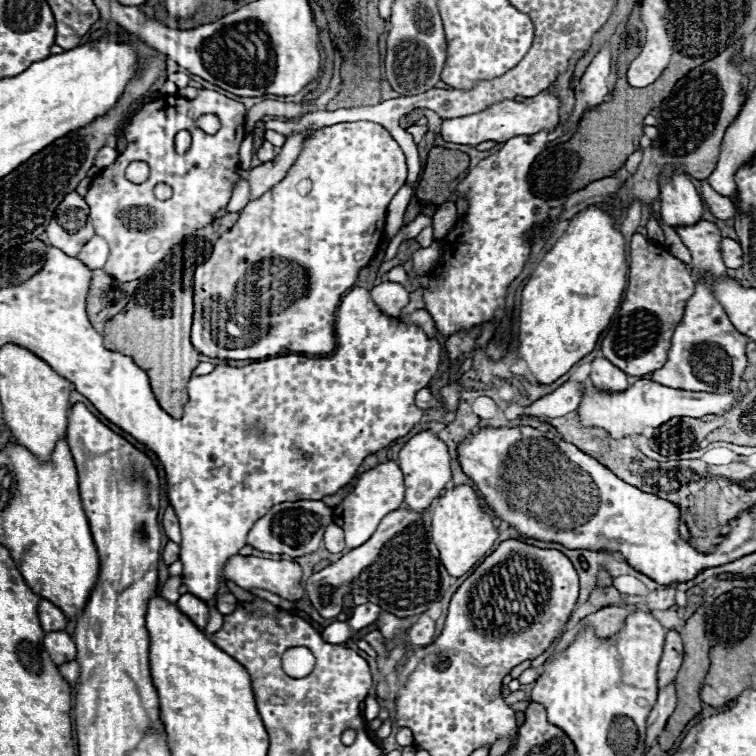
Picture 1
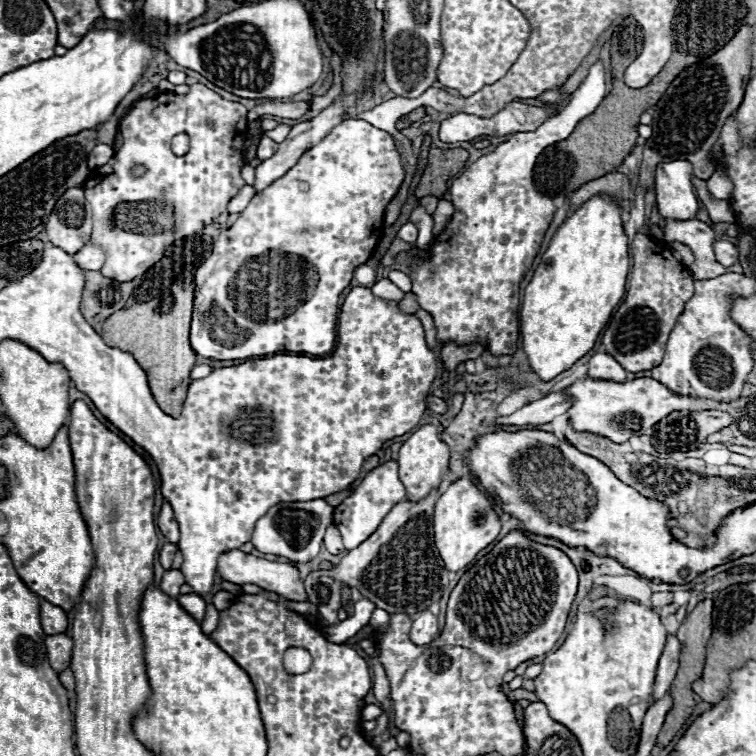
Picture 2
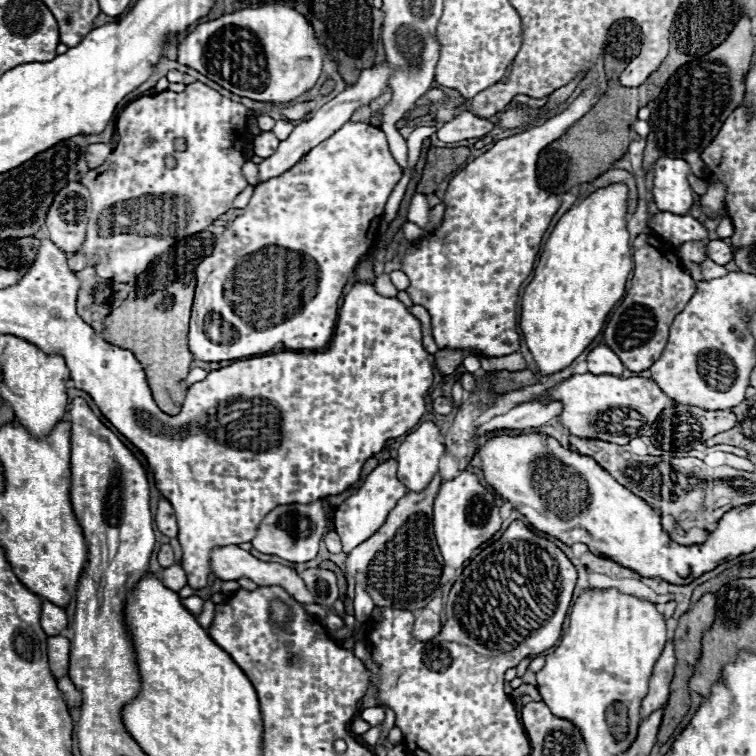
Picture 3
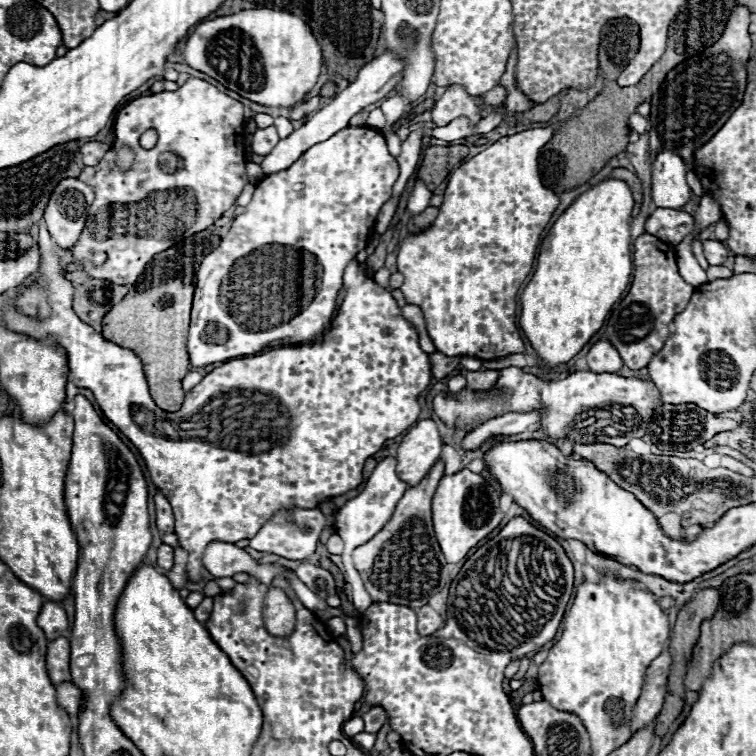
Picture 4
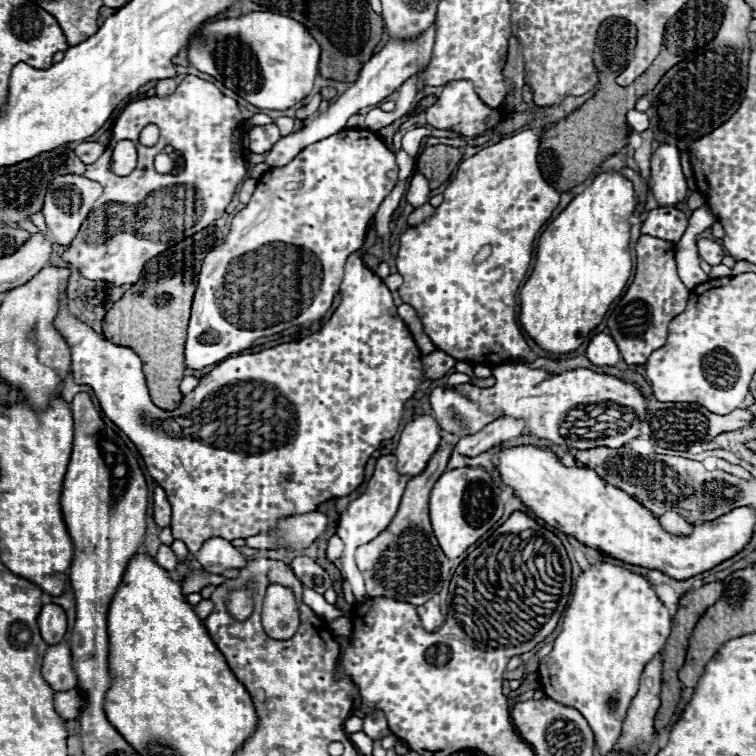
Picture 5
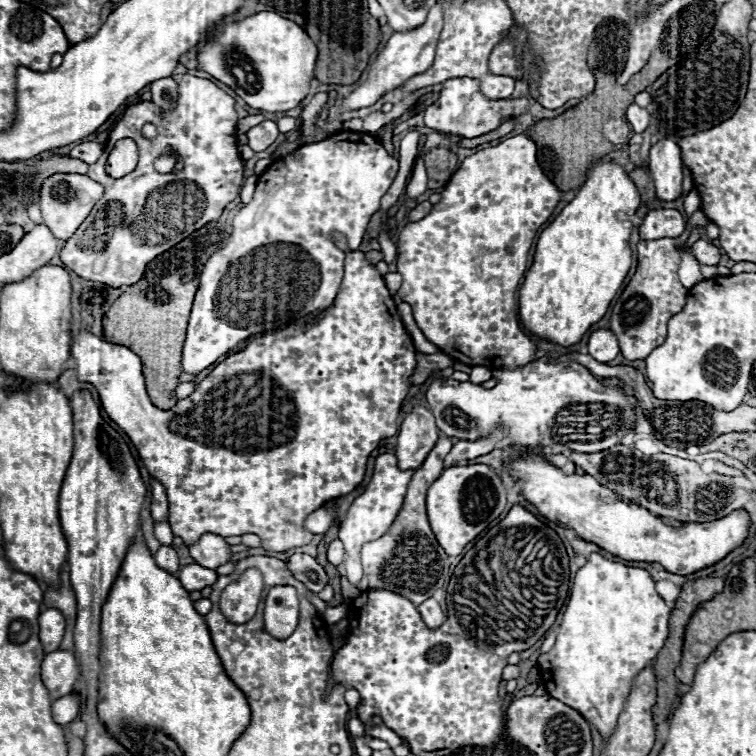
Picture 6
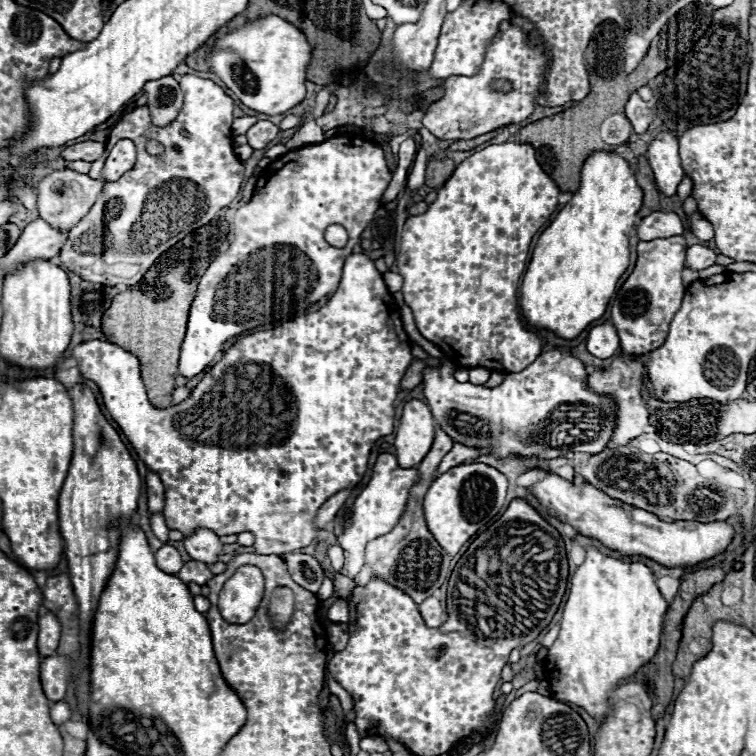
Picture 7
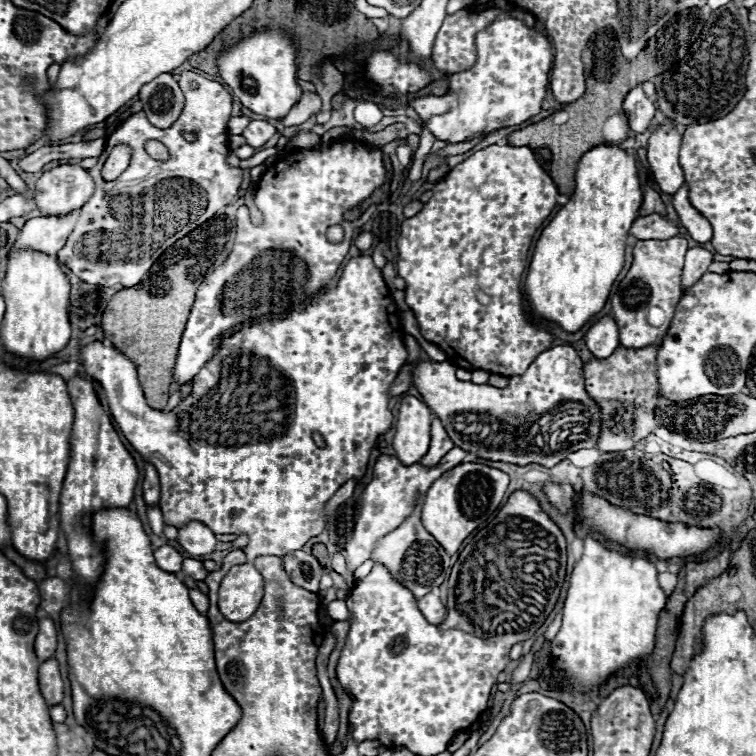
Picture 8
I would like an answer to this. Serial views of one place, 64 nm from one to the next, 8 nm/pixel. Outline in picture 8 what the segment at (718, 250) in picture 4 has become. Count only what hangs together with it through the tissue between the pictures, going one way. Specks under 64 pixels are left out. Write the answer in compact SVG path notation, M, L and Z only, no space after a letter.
M700 246L688 248L684 270L682 270L682 290L686 290L698 278L702 278L706 268L712 264L712 258L714 258L714 254L708 252L706 248L700 248Z

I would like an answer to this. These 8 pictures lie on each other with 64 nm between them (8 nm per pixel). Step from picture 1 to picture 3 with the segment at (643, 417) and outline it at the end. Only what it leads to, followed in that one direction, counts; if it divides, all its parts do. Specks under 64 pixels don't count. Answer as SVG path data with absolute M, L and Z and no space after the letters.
M574 374L572 378L562 382L558 388L548 392L540 400L548 400L548 398L560 400L564 404L564 410L558 416L558 420L574 436L600 438L600 440L614 442L614 444L620 444L620 438L616 438L616 434L604 434L604 432L596 430L596 418L600 418L600 414L604 414L604 410L614 410L614 408L618 408L618 410L630 408L630 410L636 410L636 412L640 410L640 414L646 418L646 422L654 422L666 408L680 406L678 402L672 402L652 378L636 378L636 376L632 376L632 378L616 378L616 376L608 376L608 374L602 374L602 376Z

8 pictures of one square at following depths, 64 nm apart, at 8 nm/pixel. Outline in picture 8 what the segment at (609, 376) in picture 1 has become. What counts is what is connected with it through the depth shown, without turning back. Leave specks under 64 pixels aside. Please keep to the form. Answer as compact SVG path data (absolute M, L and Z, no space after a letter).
M606 316L590 326L590 330L586 332L586 346L596 358L608 358L620 346L616 322Z

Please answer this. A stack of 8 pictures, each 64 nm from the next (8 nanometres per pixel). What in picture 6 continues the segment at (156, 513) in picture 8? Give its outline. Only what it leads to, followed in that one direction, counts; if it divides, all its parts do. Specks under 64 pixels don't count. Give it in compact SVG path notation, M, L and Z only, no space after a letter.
M156 522L154 524L154 536L164 544L164 546L170 546L172 544L172 530L170 530L170 526L166 524L166 522Z

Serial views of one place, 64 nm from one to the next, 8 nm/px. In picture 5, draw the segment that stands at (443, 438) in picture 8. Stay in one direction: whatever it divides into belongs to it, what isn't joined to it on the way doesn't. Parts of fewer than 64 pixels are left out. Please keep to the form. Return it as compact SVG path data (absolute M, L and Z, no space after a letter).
M442 444L438 452L430 458L426 470L412 478L406 486L406 492L402 496L400 508L396 516L392 518L390 526L380 532L372 542L360 546L356 550L356 562L358 568L364 574L366 580L366 592L370 596L386 596L386 598L396 598L400 602L408 602L414 606L420 606L428 602L434 594L442 590L442 586L452 578L450 576L450 562L440 550L432 526L430 526L430 516L428 516L428 500L432 486L444 474L446 462L450 458L450 448L448 444Z

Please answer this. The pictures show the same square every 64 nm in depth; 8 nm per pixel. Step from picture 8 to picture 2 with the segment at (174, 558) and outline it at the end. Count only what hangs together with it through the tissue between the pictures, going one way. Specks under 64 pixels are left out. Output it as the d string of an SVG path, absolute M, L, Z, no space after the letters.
M164 544L162 546L162 550L160 550L160 562L162 562L162 566L166 568L166 570L170 570L170 564L172 564L172 560L174 560L174 552L178 550L178 546L176 544Z

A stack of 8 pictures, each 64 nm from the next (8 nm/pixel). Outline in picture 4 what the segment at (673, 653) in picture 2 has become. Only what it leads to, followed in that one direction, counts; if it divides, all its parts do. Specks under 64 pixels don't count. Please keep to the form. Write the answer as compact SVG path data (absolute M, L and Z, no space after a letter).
M668 648L650 664L644 678L644 690L634 708L634 720L632 720L634 732L648 726L652 718L660 712L660 706L664 704L670 664L672 664L672 656L668 654Z

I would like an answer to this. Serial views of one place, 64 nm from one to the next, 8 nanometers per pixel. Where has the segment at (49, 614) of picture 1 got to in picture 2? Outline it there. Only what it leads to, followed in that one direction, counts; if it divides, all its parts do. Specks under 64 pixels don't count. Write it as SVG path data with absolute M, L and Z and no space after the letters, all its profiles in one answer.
M42 602L40 606L40 620L42 620L42 628L46 634L60 634L66 632L68 620L66 620L66 612L50 602Z

